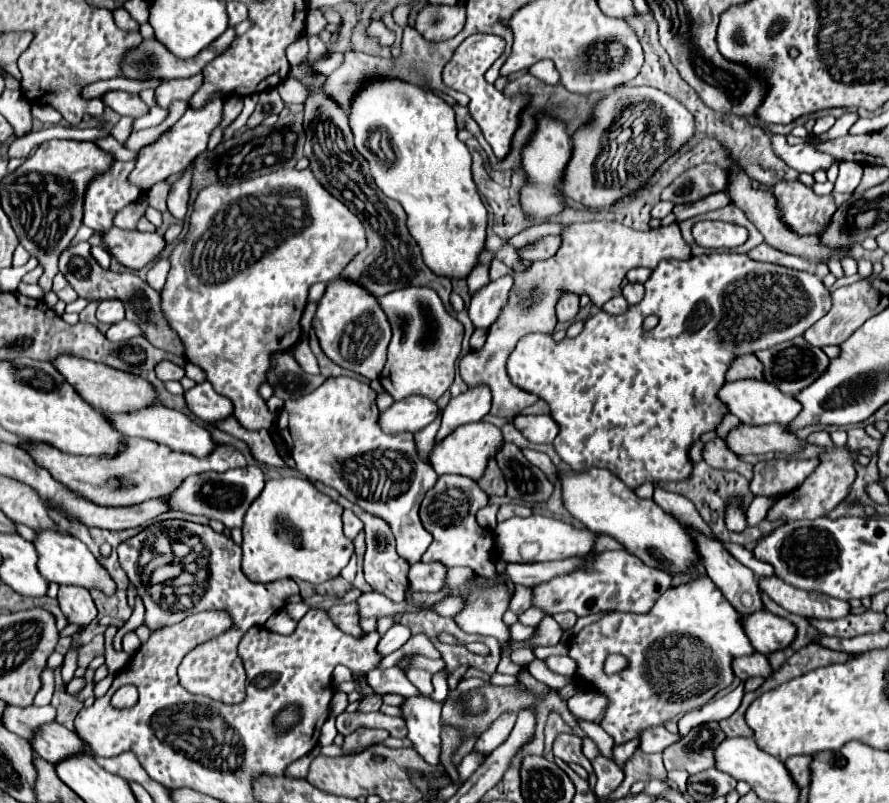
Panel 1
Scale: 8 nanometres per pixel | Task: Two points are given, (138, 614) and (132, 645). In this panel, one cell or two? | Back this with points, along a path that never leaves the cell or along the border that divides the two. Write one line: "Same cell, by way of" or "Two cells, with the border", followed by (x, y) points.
Two cells, with the border (122, 650), (122, 639), (124, 638), (124, 635), (126, 635), (126, 633), (130, 633), (130, 631), (135, 631)

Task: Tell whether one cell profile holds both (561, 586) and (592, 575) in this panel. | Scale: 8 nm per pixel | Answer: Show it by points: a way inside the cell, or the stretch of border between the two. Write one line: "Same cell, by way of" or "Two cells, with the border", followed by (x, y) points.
Same cell, by way of (577, 587)

